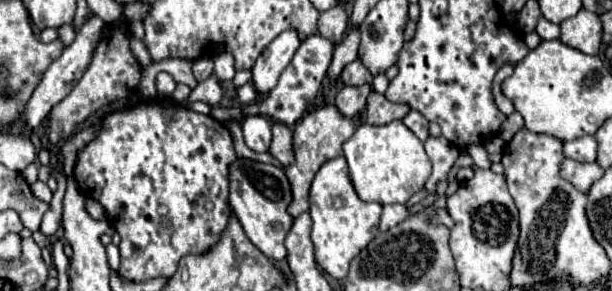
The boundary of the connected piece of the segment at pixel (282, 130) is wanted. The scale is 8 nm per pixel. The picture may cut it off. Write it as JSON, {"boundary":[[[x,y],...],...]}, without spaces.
{"boundary":[[[272,124],[272,142],[268,150],[276,160],[280,160],[282,166],[288,166],[294,162],[294,152],[292,152],[292,130],[286,124]]]}

